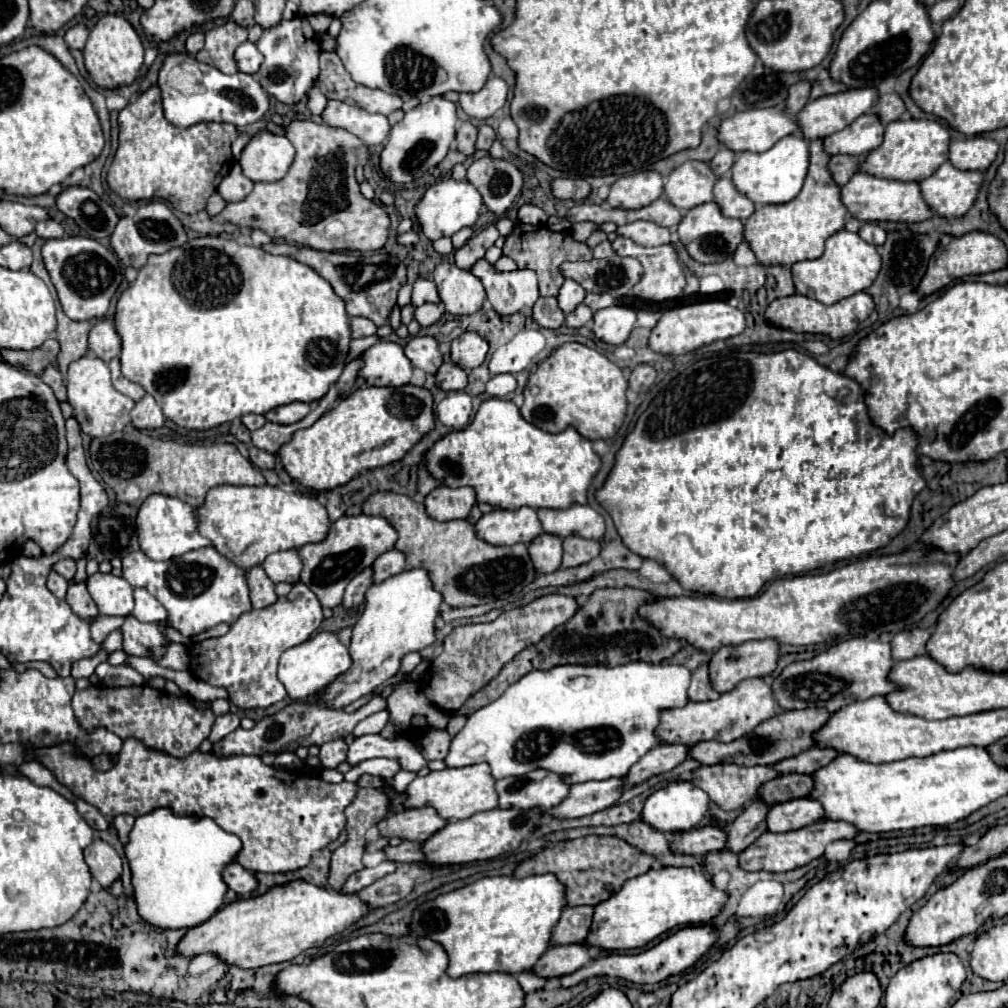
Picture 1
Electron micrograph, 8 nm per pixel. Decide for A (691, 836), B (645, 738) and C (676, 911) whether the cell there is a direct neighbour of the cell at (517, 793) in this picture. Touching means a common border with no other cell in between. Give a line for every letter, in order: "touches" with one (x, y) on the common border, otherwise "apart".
A: apart
B: touches (540, 768)
C: apart

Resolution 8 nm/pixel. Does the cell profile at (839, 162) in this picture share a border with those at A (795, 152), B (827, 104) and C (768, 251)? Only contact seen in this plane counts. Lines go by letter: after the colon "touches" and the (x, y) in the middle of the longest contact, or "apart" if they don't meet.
A: apart
B: apart
C: touches (832, 173)

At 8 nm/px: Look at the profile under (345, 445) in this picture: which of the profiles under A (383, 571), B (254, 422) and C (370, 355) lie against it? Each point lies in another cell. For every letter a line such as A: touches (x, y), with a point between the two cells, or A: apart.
A: apart
B: apart
C: touches (387, 386)

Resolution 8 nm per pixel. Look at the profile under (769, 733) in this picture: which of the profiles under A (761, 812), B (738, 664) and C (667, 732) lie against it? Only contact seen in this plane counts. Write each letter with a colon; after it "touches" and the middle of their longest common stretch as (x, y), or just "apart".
A: apart
B: apart
C: touches (741, 736)

